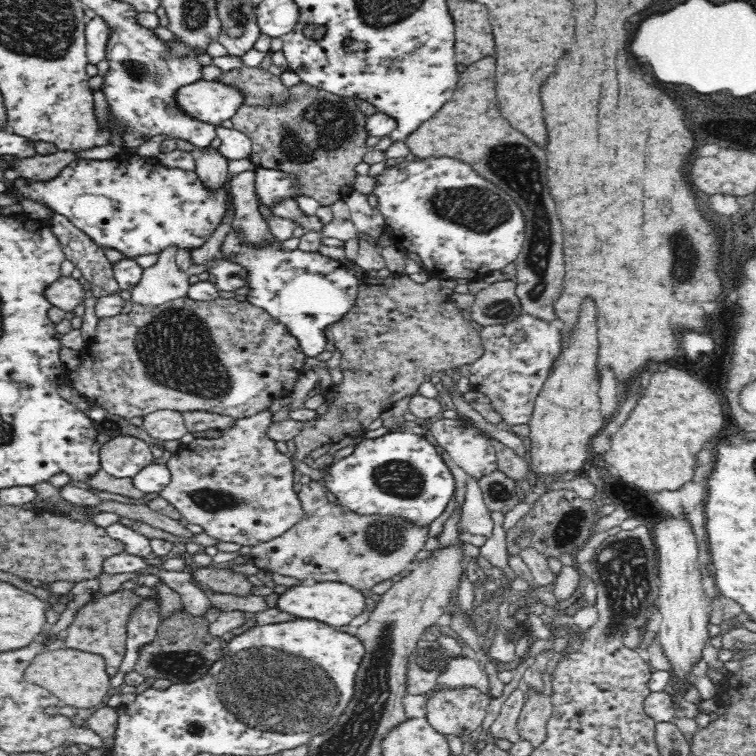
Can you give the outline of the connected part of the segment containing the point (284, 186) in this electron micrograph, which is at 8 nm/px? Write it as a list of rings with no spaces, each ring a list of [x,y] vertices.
[[[257,168],[256,170],[256,198],[264,206],[272,208],[282,199],[294,199],[301,195],[297,189],[294,179],[285,172],[268,168]]]

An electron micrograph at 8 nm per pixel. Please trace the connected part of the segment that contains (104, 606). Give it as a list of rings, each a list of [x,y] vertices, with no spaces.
[[[118,590],[110,595],[98,596],[76,612],[72,625],[65,634],[64,645],[76,651],[99,654],[105,660],[106,672],[110,678],[118,672],[124,658],[128,634],[126,624],[130,620],[130,613],[145,599],[134,594],[134,590]]]

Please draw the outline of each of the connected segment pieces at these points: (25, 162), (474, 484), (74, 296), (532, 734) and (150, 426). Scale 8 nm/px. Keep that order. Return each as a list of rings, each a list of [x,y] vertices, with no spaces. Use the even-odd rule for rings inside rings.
[[[58,151],[47,156],[36,154],[24,159],[16,157],[16,166],[13,169],[28,180],[45,181],[58,176],[75,158],[76,153],[70,151]]]
[[[470,477],[466,483],[464,503],[460,510],[462,514],[458,522],[458,532],[468,531],[470,534],[490,538],[494,530],[491,512],[485,505],[479,479]]]
[[[61,276],[49,284],[43,293],[52,307],[61,308],[65,312],[74,310],[82,300],[85,300],[84,288],[78,279],[73,279],[71,276]]]
[[[529,691],[530,696],[517,720],[517,730],[520,738],[527,740],[535,749],[546,740],[547,722],[553,714],[553,705],[551,696]]]
[[[159,410],[143,417],[141,426],[152,438],[158,440],[176,440],[187,432],[181,412]]]

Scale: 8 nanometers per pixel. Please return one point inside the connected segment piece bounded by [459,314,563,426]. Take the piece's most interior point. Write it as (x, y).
(517, 357)

